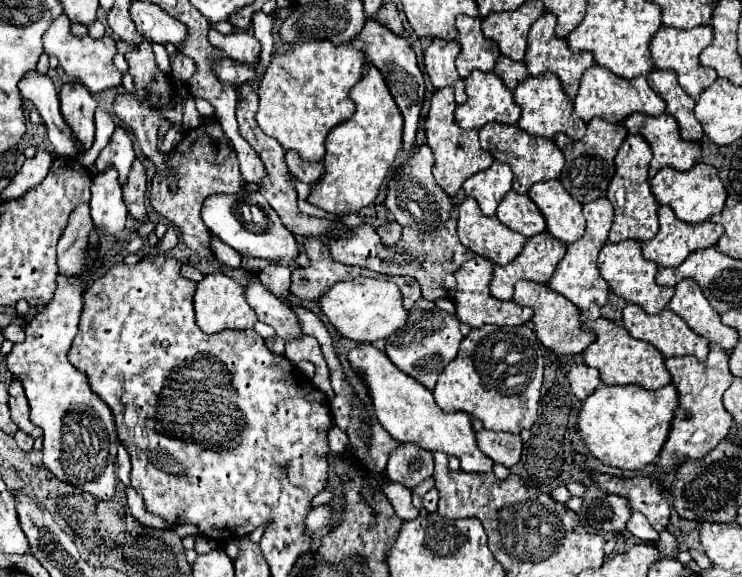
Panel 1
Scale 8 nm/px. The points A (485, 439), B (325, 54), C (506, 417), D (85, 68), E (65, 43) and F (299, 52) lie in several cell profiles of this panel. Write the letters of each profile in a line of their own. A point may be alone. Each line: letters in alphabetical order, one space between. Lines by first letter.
A
B F
C
D E

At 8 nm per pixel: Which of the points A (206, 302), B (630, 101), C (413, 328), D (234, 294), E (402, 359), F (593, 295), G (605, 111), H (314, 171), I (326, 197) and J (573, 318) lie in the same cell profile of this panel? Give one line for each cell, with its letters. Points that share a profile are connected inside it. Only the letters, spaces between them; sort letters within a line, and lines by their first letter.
A D
B G
C E
F
H
I
J

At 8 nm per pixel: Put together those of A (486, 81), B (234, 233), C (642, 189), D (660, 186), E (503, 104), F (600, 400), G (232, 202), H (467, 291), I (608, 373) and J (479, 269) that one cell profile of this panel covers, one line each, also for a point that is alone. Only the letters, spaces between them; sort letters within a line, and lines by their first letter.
A E
B G
C
D
F
H J
I

